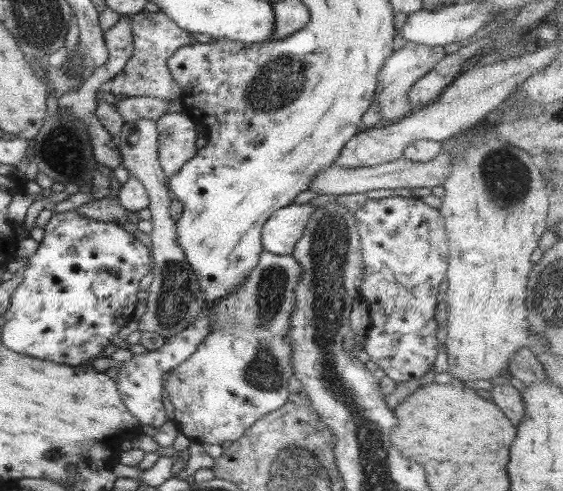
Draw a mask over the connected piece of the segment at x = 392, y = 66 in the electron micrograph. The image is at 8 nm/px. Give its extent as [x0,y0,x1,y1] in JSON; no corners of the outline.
[374,42,445,125]

